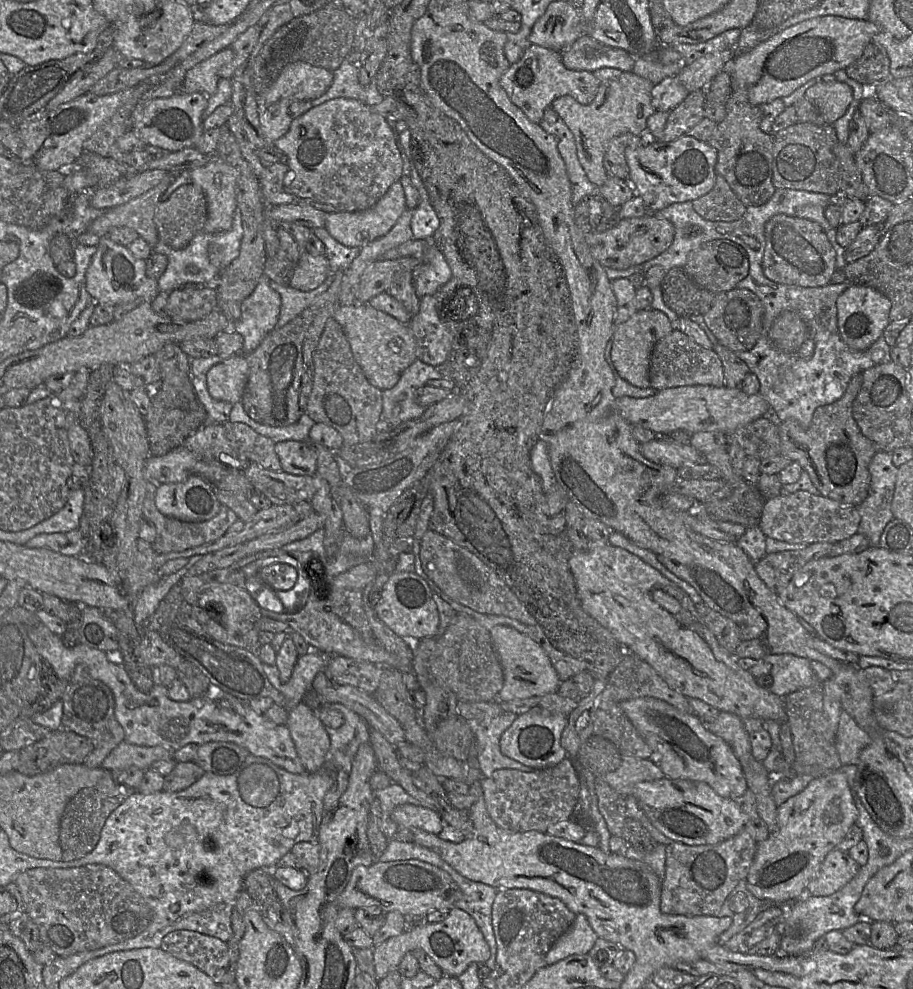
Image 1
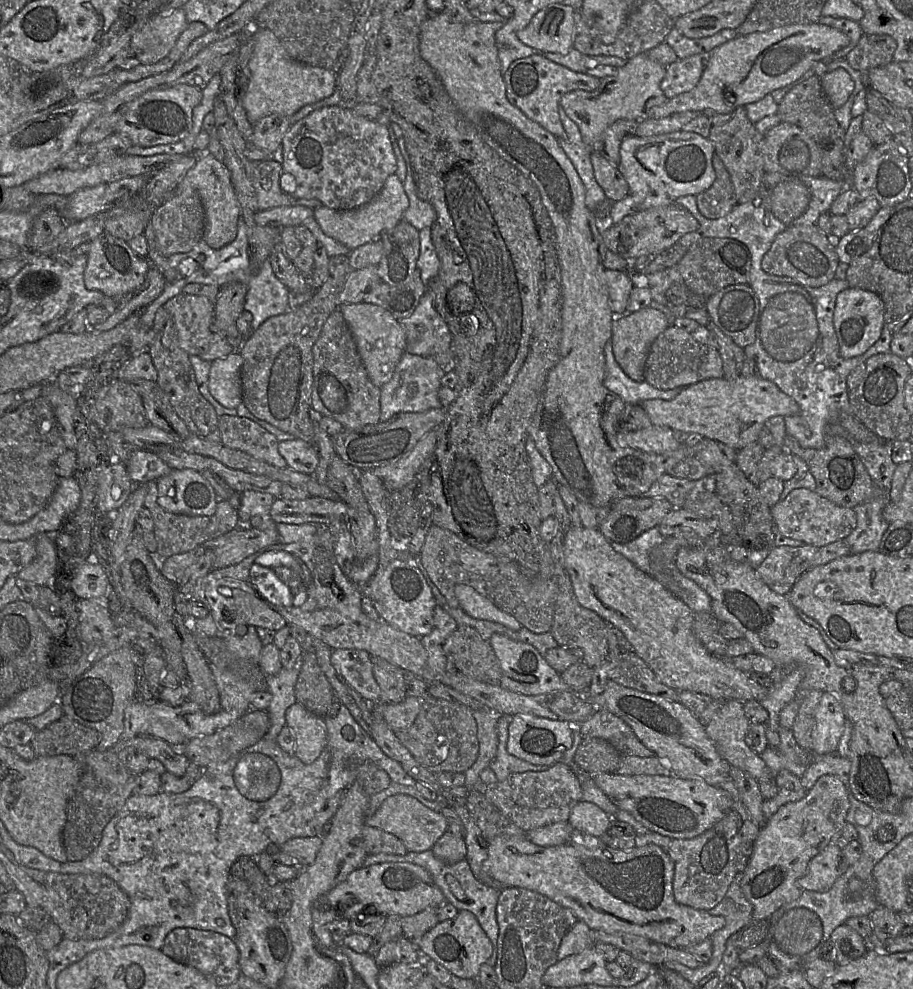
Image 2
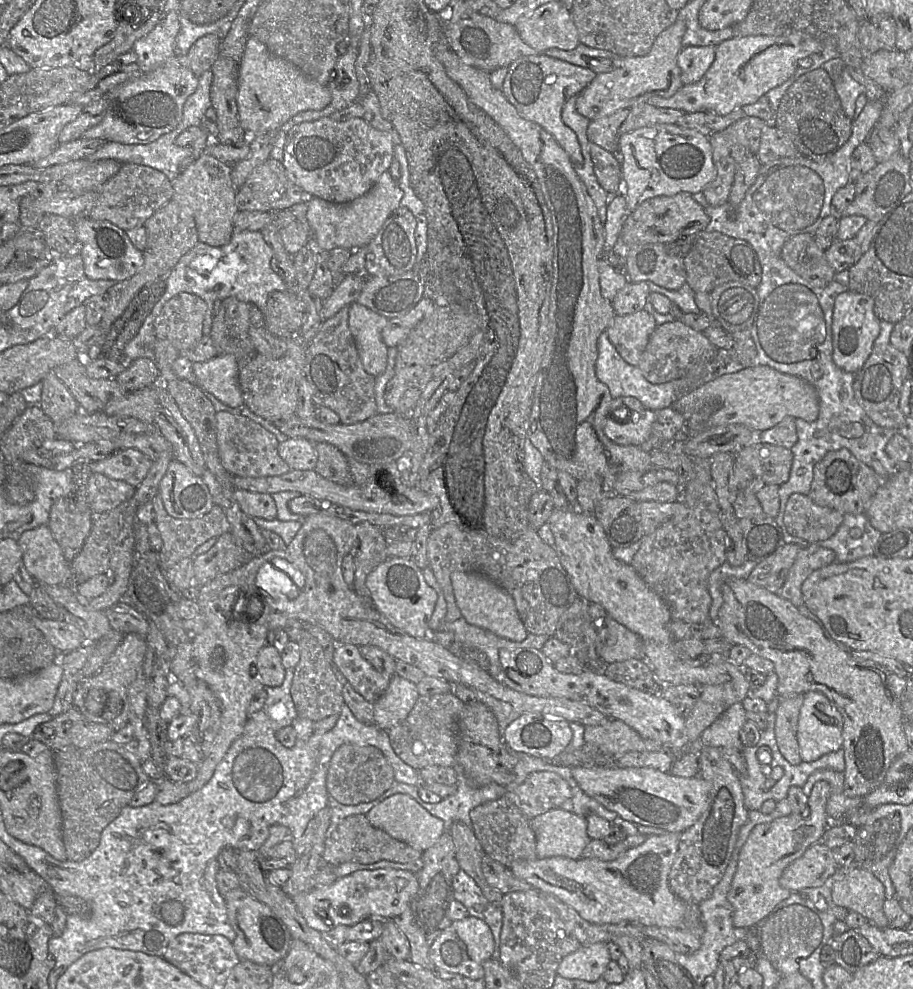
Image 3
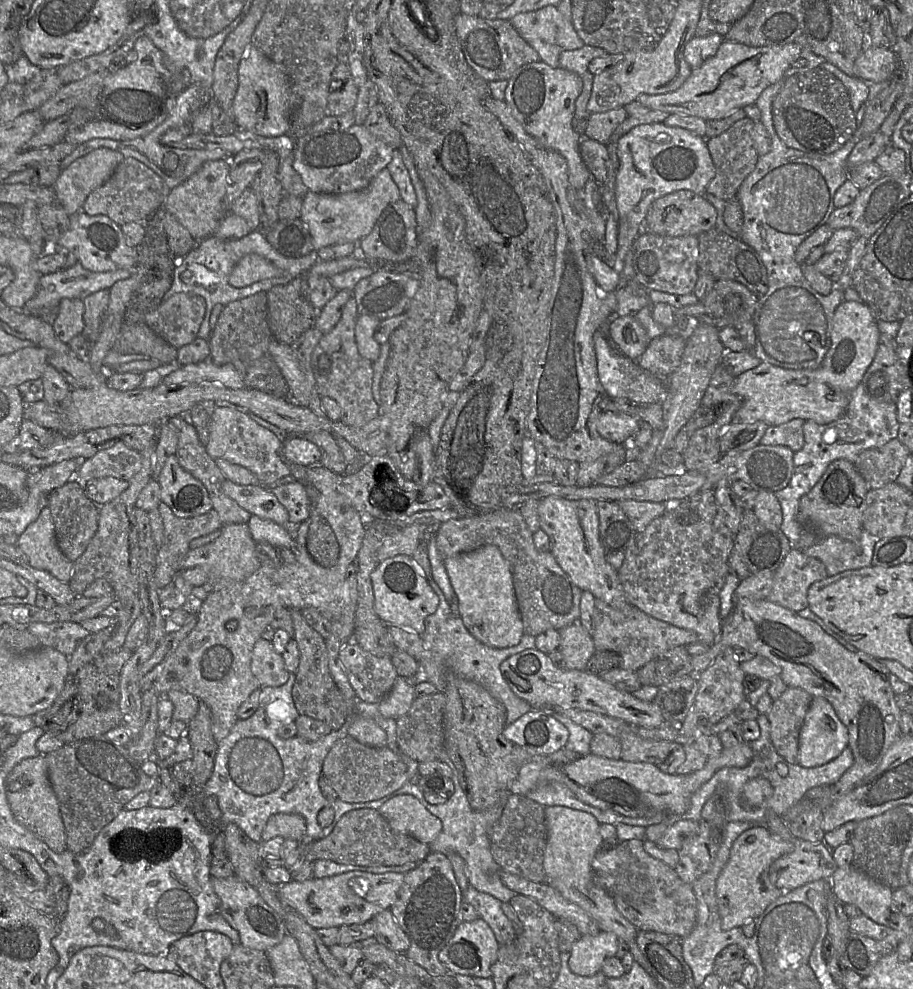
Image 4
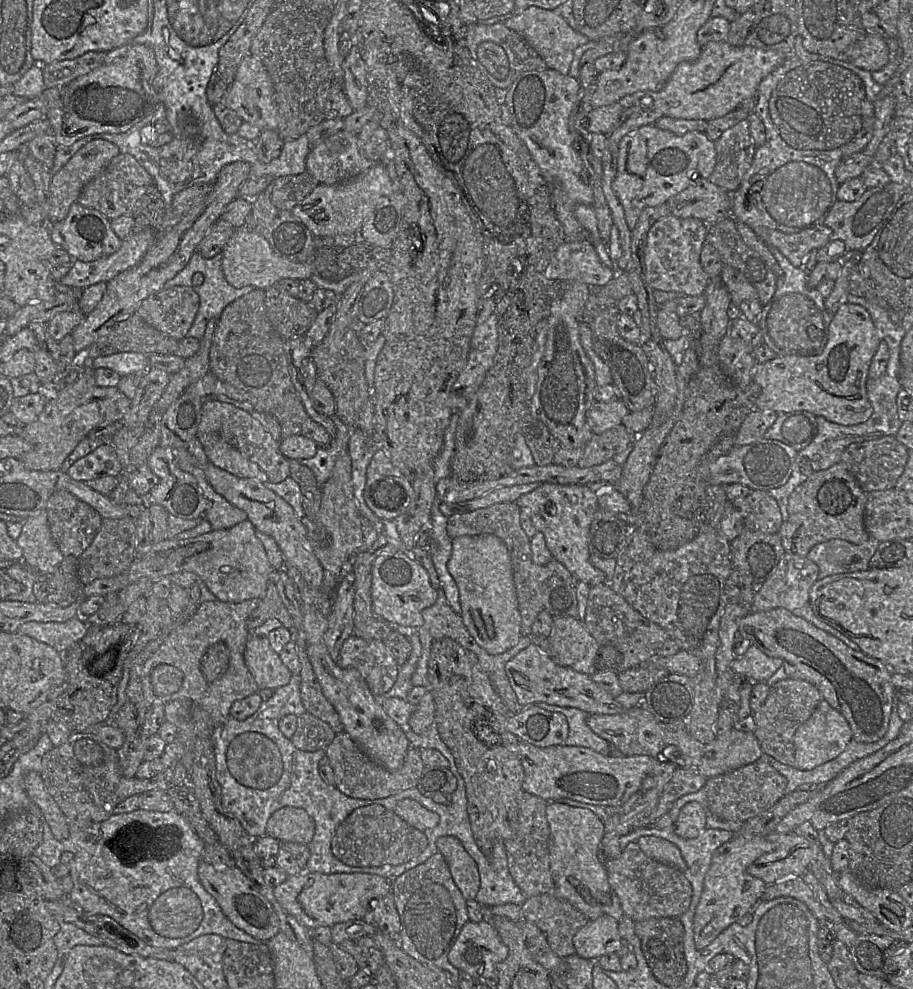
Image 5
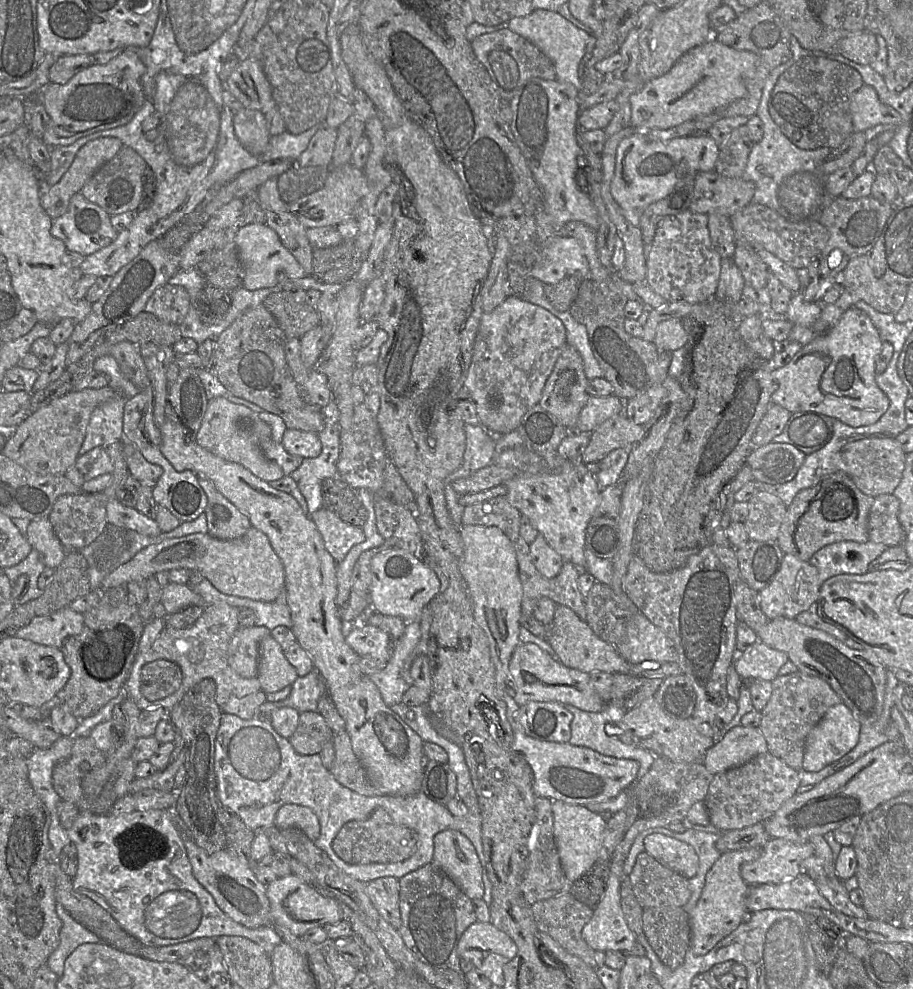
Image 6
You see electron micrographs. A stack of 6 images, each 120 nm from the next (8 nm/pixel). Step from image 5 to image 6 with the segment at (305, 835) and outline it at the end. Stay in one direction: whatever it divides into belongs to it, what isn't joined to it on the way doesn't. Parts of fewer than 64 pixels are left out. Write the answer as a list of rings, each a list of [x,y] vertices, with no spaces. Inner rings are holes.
[[[297,804],[281,806],[276,813],[274,826],[279,830],[297,828],[313,842],[320,835],[320,823],[315,813],[309,807]]]

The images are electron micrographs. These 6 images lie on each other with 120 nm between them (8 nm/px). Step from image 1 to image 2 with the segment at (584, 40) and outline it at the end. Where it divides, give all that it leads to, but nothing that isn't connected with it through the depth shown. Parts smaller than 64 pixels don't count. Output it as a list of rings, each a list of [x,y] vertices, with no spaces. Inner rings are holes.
[[[574,47],[567,54],[552,52],[546,52],[543,54],[549,60],[578,73],[586,73],[588,69],[595,68],[599,65],[609,65],[621,68],[628,61],[616,56],[587,56],[581,54]]]

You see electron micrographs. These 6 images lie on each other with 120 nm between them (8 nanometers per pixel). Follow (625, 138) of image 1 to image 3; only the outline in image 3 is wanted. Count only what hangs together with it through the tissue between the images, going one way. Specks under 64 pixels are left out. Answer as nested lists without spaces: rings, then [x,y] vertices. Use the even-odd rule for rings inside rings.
[[[629,109],[590,120],[587,127],[588,140],[603,149],[616,154],[618,151],[619,128],[629,115]]]

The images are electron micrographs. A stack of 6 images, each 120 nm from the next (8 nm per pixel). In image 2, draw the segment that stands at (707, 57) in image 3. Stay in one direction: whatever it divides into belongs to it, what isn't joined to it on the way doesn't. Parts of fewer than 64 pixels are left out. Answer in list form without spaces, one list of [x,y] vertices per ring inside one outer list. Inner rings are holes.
[[[692,55],[678,59],[666,67],[666,74],[660,87],[668,100],[697,86],[705,70],[707,56]]]

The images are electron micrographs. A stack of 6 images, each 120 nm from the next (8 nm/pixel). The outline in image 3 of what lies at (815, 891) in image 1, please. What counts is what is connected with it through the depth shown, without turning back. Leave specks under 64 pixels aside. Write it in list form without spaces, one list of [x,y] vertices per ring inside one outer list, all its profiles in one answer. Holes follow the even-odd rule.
[[[821,840],[808,847],[801,857],[784,869],[779,883],[792,892],[806,887],[820,887],[838,869],[833,850]]]

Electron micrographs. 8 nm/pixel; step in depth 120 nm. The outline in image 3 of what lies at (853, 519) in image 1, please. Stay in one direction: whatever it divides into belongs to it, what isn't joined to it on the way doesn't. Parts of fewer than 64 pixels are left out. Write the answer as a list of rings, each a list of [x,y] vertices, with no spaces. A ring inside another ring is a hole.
[[[793,493],[786,503],[783,521],[789,534],[814,544],[833,536],[843,518],[841,512],[816,504],[808,495]]]

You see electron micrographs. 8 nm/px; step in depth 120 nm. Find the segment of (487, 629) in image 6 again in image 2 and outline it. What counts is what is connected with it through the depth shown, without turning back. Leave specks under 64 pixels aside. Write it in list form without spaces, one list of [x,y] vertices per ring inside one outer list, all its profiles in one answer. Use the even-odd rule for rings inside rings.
[[[458,584],[455,587],[455,594],[460,607],[471,617],[497,622],[514,631],[522,628],[522,625],[514,616],[499,609],[492,601],[471,586]]]

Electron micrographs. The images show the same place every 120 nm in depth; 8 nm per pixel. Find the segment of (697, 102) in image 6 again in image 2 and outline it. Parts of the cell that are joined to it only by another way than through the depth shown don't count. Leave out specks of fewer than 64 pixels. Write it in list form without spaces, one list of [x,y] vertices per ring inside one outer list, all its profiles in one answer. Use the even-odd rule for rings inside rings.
[[[793,24],[766,32],[738,35],[706,57],[706,67],[697,86],[675,96],[661,106],[653,107],[649,117],[660,119],[675,113],[710,109],[721,114],[733,114],[739,107],[763,99],[773,91],[790,85],[819,61],[847,47],[850,39],[842,31],[821,24]]]

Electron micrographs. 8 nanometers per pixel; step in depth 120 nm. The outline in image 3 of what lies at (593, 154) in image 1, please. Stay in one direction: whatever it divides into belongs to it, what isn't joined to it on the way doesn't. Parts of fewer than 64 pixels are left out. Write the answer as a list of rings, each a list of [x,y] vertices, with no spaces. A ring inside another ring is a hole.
[[[677,19],[659,34],[647,55],[621,57],[622,65],[619,68],[597,73],[592,82],[579,94],[575,104],[577,112],[589,120],[594,120],[620,109],[630,109],[652,97],[672,97],[683,86],[677,57],[683,49],[682,38],[685,31],[685,21]]]

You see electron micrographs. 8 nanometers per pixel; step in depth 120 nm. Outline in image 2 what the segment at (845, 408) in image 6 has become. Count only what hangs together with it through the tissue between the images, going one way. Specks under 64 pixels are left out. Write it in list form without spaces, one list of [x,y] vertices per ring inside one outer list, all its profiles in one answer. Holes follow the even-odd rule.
[[[849,287],[837,295],[833,322],[841,356],[846,359],[860,356],[880,338],[886,324],[884,302],[872,291]],[[738,376],[735,379],[710,378],[683,387],[672,400],[651,399],[640,403],[652,425],[673,431],[697,433],[720,441],[736,451],[757,441],[768,419],[792,416],[800,411],[798,403],[770,380],[759,376]]]

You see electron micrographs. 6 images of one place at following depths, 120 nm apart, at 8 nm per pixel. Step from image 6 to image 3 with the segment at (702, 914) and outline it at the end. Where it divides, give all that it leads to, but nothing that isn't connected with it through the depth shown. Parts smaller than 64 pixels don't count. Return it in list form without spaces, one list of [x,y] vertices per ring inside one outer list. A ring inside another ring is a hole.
[[[819,781],[809,794],[809,808],[802,814],[791,813],[771,822],[758,824],[750,831],[740,850],[737,869],[727,895],[733,909],[732,921],[735,927],[749,928],[755,925],[790,896],[792,891],[783,888],[779,879],[790,863],[801,857],[808,847],[822,840],[825,830],[832,824],[826,812],[830,794],[830,784]]]

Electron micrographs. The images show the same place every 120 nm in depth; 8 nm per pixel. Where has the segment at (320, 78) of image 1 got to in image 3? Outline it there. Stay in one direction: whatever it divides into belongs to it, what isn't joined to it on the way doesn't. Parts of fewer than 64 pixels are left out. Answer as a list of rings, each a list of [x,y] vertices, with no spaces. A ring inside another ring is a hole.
[[[249,36],[239,63],[237,107],[241,127],[249,135],[277,132],[299,112],[322,110],[331,104],[326,86],[308,78],[292,62],[278,57],[254,36]]]

